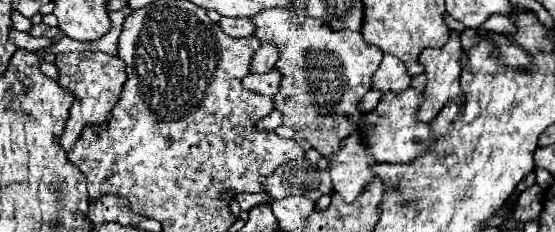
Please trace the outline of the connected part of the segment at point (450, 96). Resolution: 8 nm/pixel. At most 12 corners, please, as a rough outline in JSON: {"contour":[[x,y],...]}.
{"contour":[[459,34],[423,50],[425,98],[417,120],[431,122],[447,102],[461,104]]}

